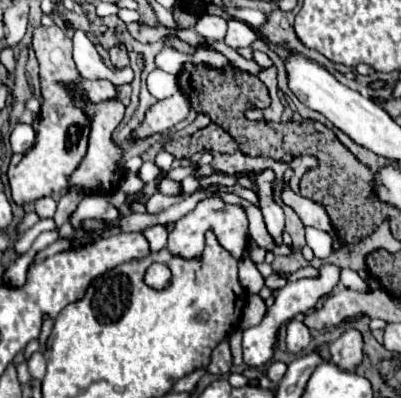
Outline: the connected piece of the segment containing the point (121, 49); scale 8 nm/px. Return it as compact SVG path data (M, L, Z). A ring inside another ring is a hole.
M115 46L113 50L109 50L109 58L111 58L111 64L113 64L113 70L121 70L125 66L129 66L129 56L127 56L127 50L125 46Z

